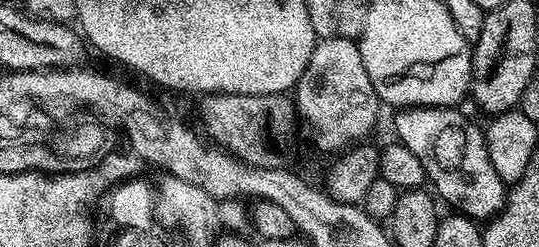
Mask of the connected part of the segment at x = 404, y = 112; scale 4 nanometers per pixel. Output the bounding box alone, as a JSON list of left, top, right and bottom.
[393,107,507,223]

